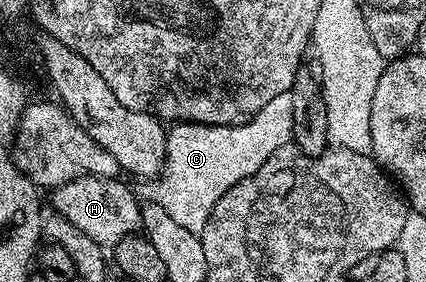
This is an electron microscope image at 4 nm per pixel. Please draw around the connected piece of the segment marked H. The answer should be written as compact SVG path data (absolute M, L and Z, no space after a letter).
M79 176L76 180L65 182L59 188L50 193L51 204L54 215L65 218L81 230L81 234L89 234L93 242L104 246L114 246L121 242L121 238L134 236L141 228L141 204L134 191L127 189L125 185L118 184L120 181L115 178L104 178L101 176Z

